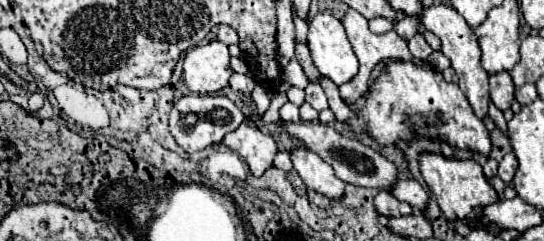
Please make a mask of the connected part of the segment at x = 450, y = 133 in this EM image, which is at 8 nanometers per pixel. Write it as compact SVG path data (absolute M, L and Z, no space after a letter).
M393 59L381 69L379 77L373 81L369 91L365 91L363 99L363 105L347 103L355 113L347 125L351 133L367 135L381 147L407 147L413 143L413 139L433 139L443 141L453 149L481 155L489 155L491 151L489 131L473 113L459 85L447 83L443 75L431 67Z

